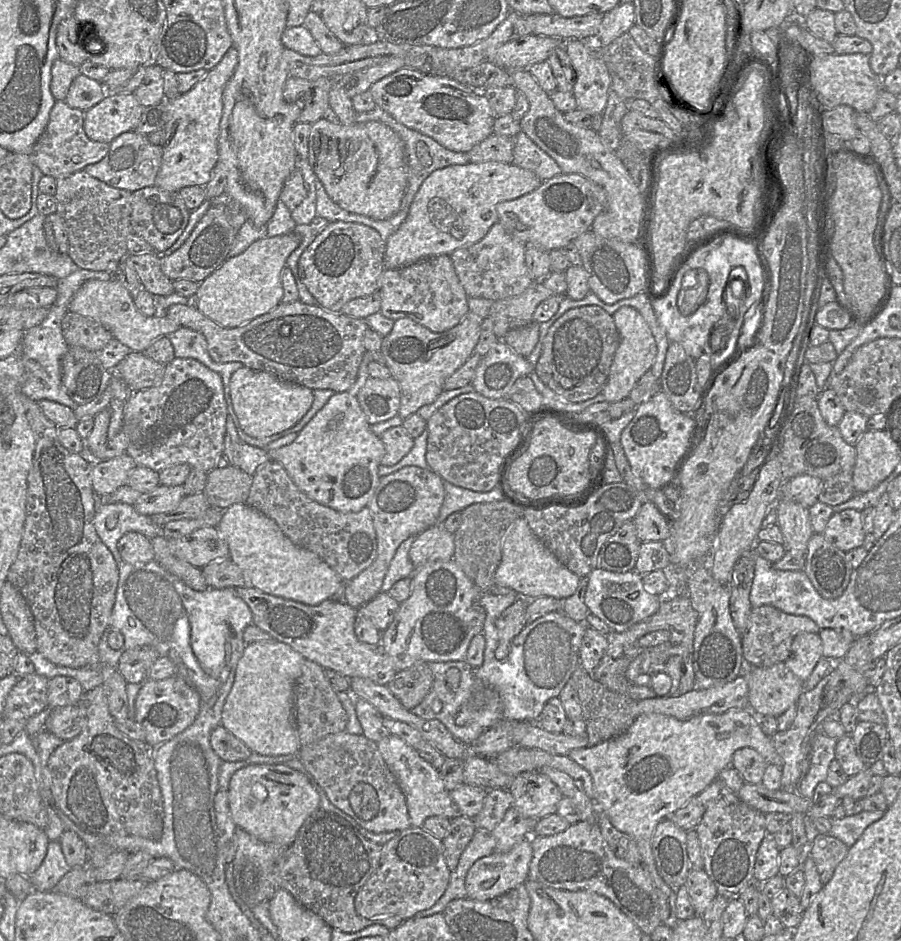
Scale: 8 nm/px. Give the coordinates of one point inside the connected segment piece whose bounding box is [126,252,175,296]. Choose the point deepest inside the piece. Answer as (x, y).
(147, 266)

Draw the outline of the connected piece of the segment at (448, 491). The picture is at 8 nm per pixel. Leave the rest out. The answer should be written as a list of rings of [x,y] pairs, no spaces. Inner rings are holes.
[[[444,481],[443,485],[445,498],[438,518],[438,522],[440,523],[443,523],[450,514],[463,511],[474,503],[501,501],[501,493],[496,486],[488,492],[476,492],[458,487],[448,481]]]

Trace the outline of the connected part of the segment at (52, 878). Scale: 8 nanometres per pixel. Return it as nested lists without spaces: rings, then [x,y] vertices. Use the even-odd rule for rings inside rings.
[[[49,841],[44,860],[29,877],[32,888],[38,891],[51,891],[70,870],[59,842]]]

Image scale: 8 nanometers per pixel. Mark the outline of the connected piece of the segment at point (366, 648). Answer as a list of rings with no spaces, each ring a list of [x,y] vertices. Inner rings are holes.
[[[254,587],[233,589],[249,606],[253,623],[257,627],[324,669],[331,669],[349,679],[366,678],[380,685],[387,685],[397,673],[392,660],[381,645],[369,645],[358,640],[355,634],[357,610],[347,603],[327,599],[318,605],[310,606],[264,593]]]

